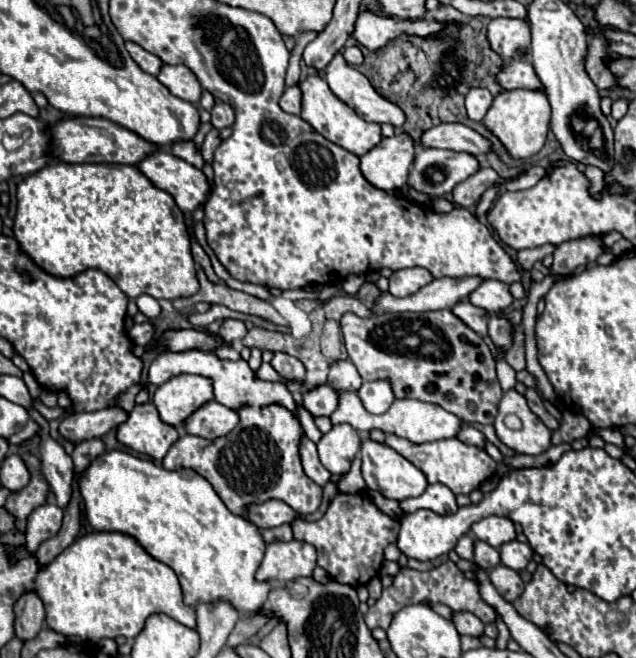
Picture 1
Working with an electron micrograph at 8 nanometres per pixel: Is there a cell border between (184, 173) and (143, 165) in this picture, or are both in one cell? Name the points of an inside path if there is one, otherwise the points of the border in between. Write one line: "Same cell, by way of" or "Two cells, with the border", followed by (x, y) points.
Same cell, by way of (180, 178)

